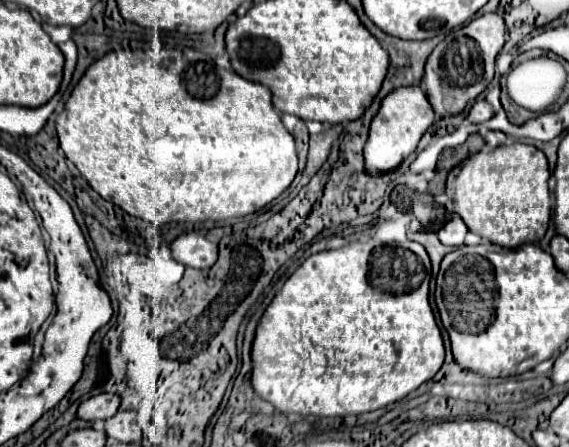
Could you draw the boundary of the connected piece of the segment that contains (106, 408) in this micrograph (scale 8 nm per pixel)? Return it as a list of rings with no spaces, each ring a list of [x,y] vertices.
[[[99,394],[99,396],[91,396],[85,402],[81,402],[77,416],[81,420],[107,420],[111,416],[115,416],[115,412],[119,410],[119,396],[115,394]]]

